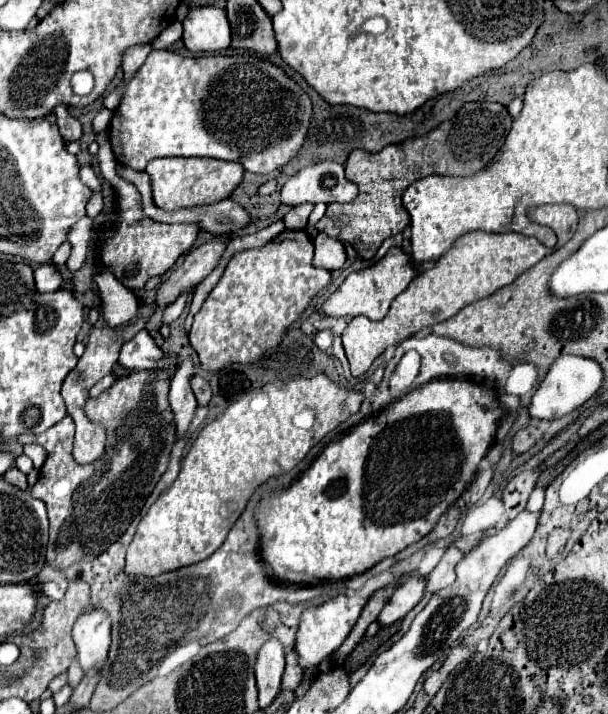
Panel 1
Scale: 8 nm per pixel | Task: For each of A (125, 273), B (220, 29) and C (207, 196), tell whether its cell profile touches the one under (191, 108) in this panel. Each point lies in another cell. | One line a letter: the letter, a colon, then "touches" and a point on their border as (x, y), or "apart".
A: touches (112, 147)
B: touches (208, 54)
C: touches (196, 157)

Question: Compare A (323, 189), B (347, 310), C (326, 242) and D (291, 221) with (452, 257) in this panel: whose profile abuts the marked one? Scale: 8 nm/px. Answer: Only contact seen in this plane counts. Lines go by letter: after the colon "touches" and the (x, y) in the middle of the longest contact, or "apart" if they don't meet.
A: apart
B: touches (389, 306)
C: apart
D: apart

